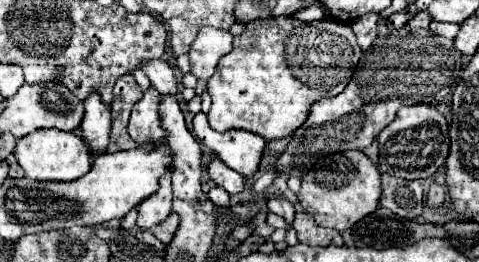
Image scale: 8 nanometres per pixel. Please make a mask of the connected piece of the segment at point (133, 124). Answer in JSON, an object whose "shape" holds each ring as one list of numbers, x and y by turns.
{"shape":[[151,86,141,101,133,106,128,122,128,133,136,143,158,141,164,137,164,129,160,127,158,117,158,101,160,93]]}

